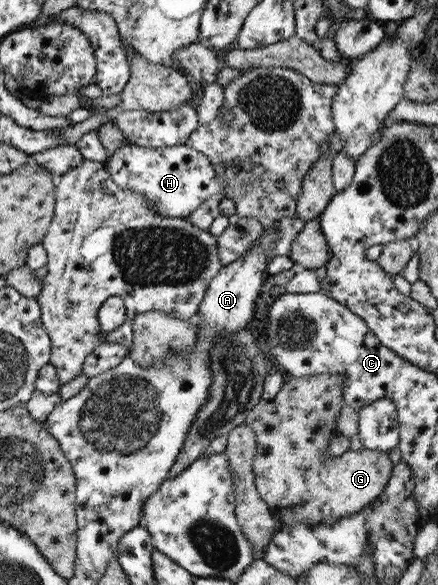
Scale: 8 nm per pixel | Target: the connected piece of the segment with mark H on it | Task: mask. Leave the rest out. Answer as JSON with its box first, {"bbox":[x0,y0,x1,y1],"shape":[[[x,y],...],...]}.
{"bbox":[105,144,226,217],"shape":[[[127,144],[114,151],[105,165],[117,187],[140,191],[163,217],[188,217],[204,201],[226,197],[224,183],[217,179],[206,155],[186,144],[159,149]]]}

